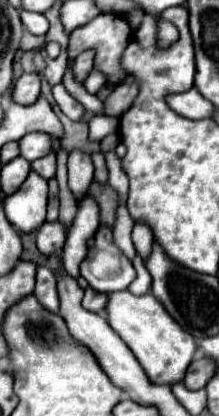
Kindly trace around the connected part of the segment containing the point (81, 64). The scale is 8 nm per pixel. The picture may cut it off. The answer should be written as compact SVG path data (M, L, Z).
M84 50L84 52L80 52L80 54L76 56L76 60L74 60L74 66L72 66L76 80L84 82L84 78L88 76L88 72L90 72L92 66L94 66L94 50Z

